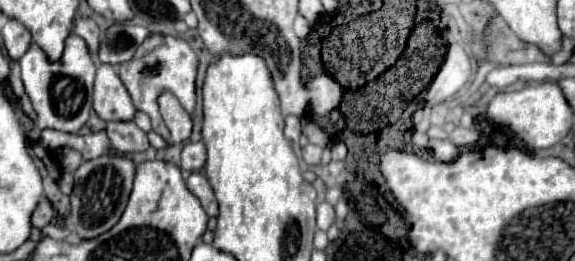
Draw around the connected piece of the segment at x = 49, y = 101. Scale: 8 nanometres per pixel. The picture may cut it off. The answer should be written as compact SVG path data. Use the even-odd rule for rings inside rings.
M70 31L70 35L66 37L64 53L58 61L48 61L48 55L36 43L32 43L24 57L20 59L20 67L26 93L38 115L36 125L40 129L50 127L58 131L78 133L82 125L88 121L92 109L92 83L96 75L96 65L84 39Z

